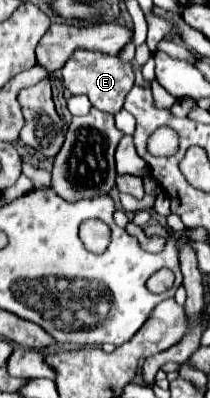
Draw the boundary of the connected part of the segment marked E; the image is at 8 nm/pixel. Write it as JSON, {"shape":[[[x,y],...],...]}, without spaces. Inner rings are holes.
{"shape":[[[78,48],[66,60],[66,64],[62,66],[60,72],[62,72],[64,86],[74,96],[78,96],[78,94],[88,96],[94,108],[98,108],[102,112],[108,112],[108,114],[118,114],[122,110],[124,98],[130,92],[130,88],[134,86],[134,68],[132,68],[130,62],[124,62],[118,54],[116,56],[108,56],[104,52]]]}

